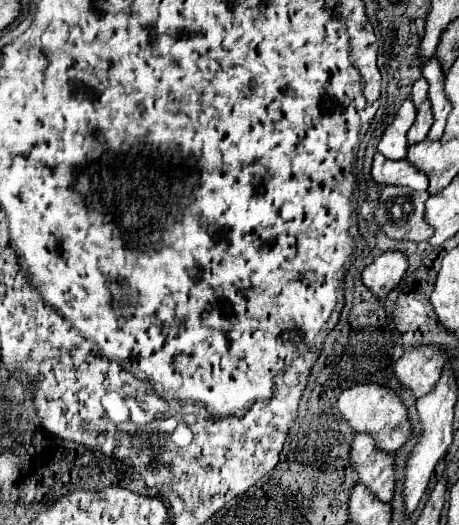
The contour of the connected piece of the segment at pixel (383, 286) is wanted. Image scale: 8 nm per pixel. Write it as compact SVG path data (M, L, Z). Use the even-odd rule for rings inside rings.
M388 251L376 257L362 271L362 281L378 299L384 299L400 283L406 269L408 269L406 255L400 251Z

